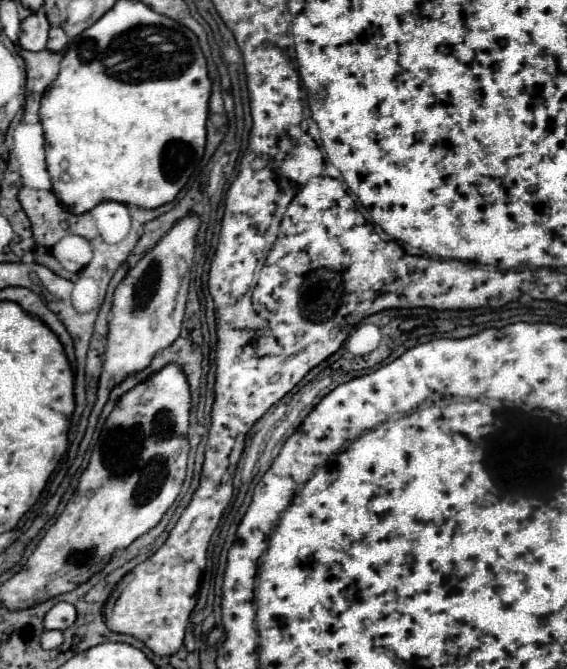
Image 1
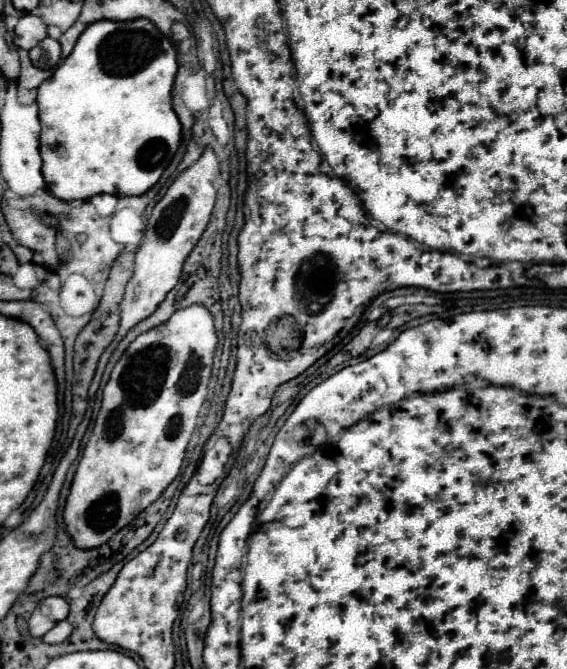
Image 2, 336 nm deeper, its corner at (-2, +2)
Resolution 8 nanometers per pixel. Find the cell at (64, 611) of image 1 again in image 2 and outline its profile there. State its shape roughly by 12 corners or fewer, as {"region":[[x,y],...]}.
{"region":[[46,597],[28,621],[32,637],[42,637],[68,617],[64,597]]}

